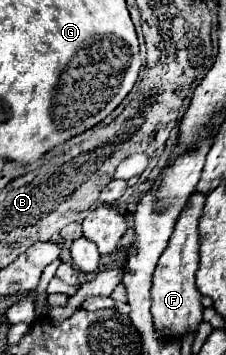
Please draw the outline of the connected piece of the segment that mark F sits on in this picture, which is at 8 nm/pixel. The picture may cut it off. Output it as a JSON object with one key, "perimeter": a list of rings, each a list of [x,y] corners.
{"perimeter":[[[194,191],[188,197],[188,203],[176,221],[174,233],[152,277],[152,317],[160,337],[180,337],[186,331],[196,329],[198,323],[202,321],[204,305],[202,305],[202,295],[196,289],[196,271],[198,271],[198,259],[200,259],[198,221],[204,209],[204,201],[206,197],[200,191]]]}

